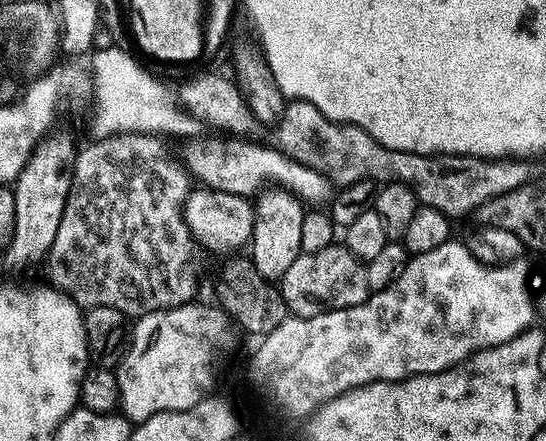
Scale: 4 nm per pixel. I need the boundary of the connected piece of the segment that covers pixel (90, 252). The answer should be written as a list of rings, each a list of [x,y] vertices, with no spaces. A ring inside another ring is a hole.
[[[120,132],[104,140],[92,139],[88,148],[78,149],[74,165],[69,173],[70,184],[65,198],[65,208],[61,214],[61,226],[57,226],[57,238],[53,238],[53,246],[46,261],[47,276],[50,287],[57,288],[80,308],[96,308],[97,306],[113,306],[113,310],[121,310],[128,318],[147,316],[151,312],[159,312],[162,308],[176,308],[182,304],[190,304],[196,299],[195,284],[189,277],[183,276],[187,263],[195,256],[197,241],[187,225],[185,205],[193,191],[193,180],[186,167],[178,159],[167,153],[167,148],[158,135],[146,132]]]

